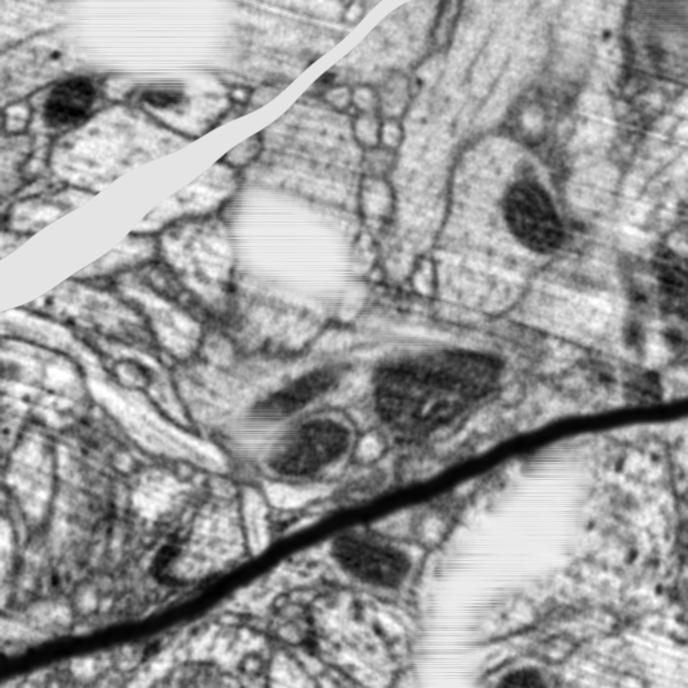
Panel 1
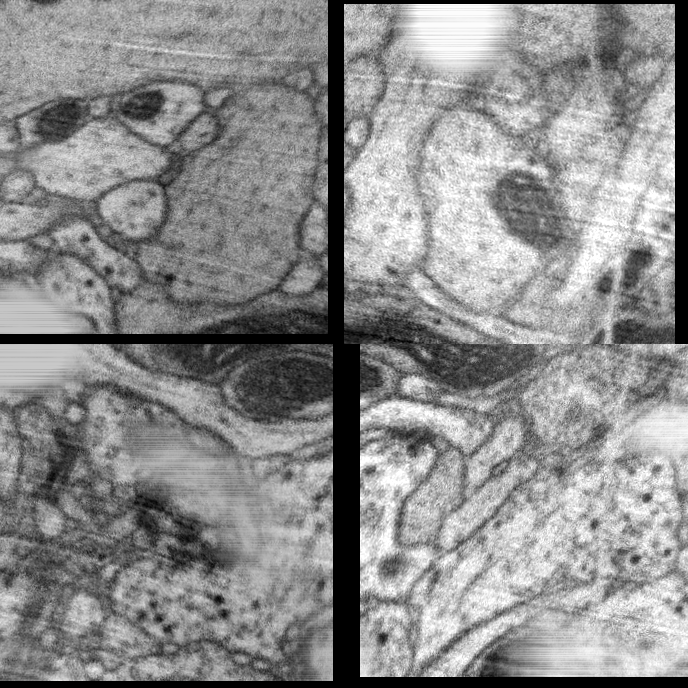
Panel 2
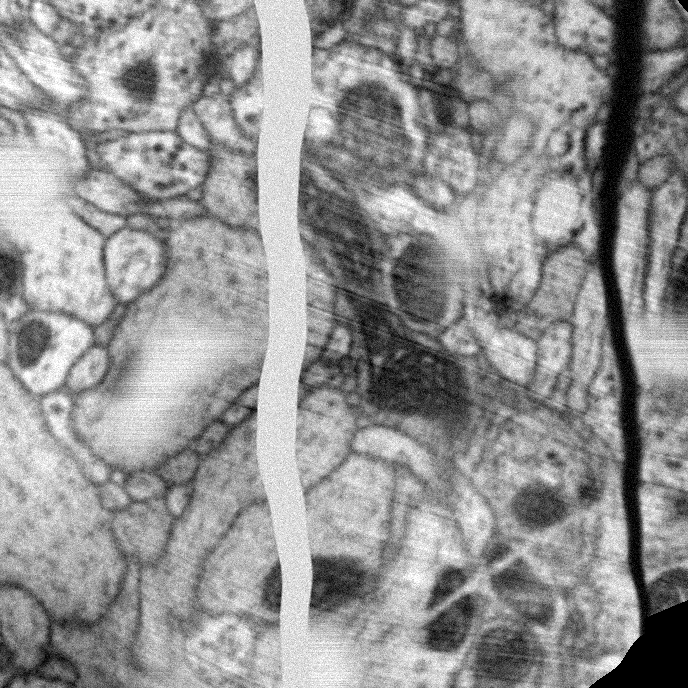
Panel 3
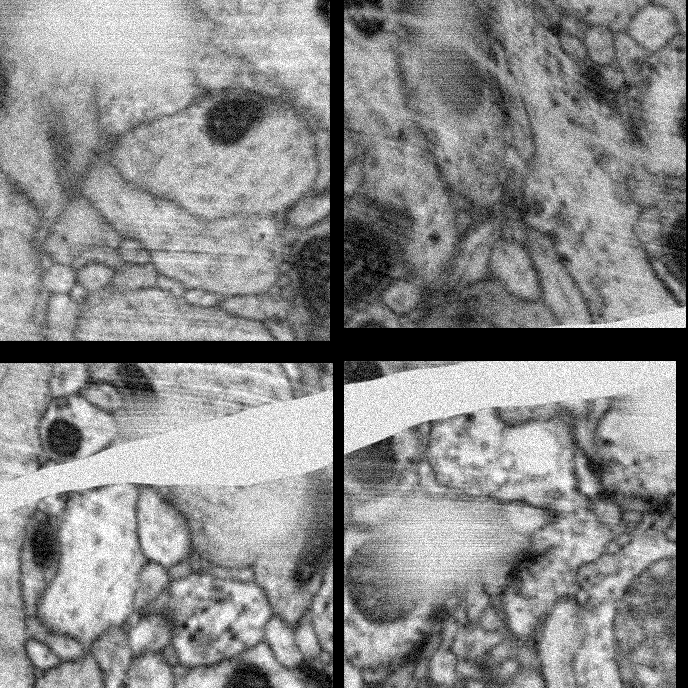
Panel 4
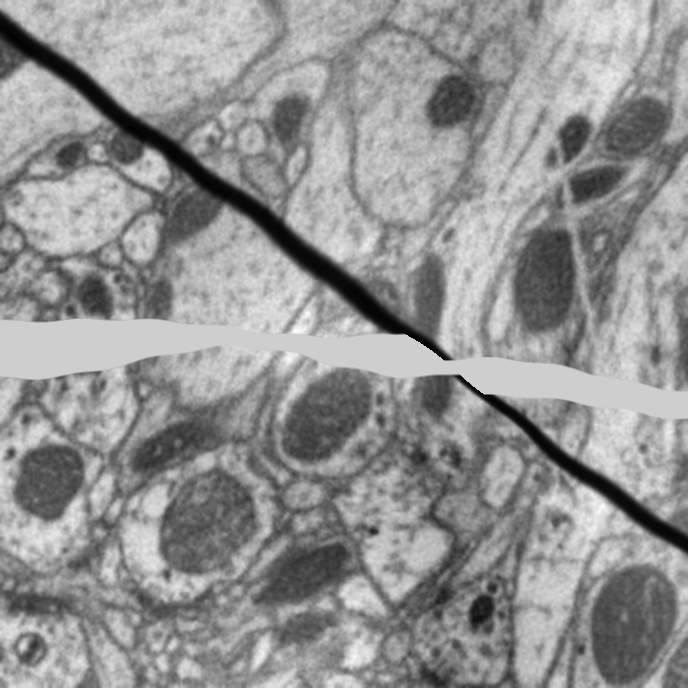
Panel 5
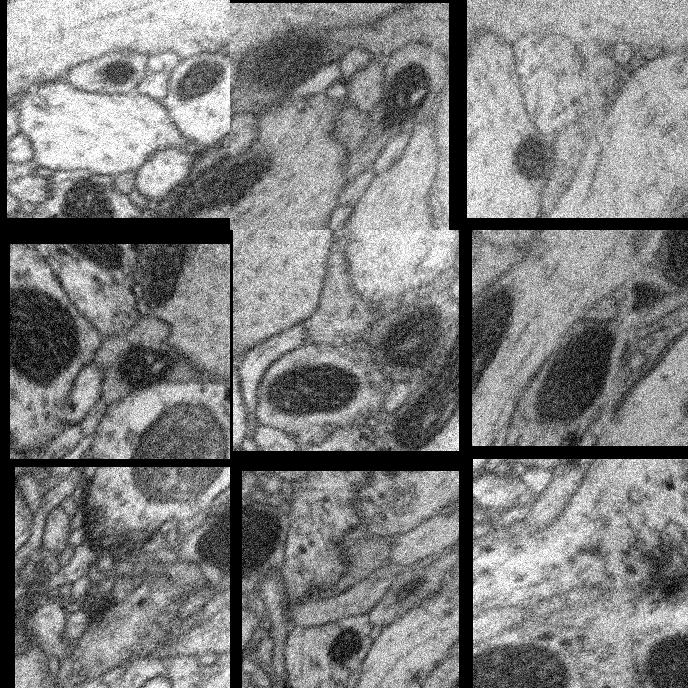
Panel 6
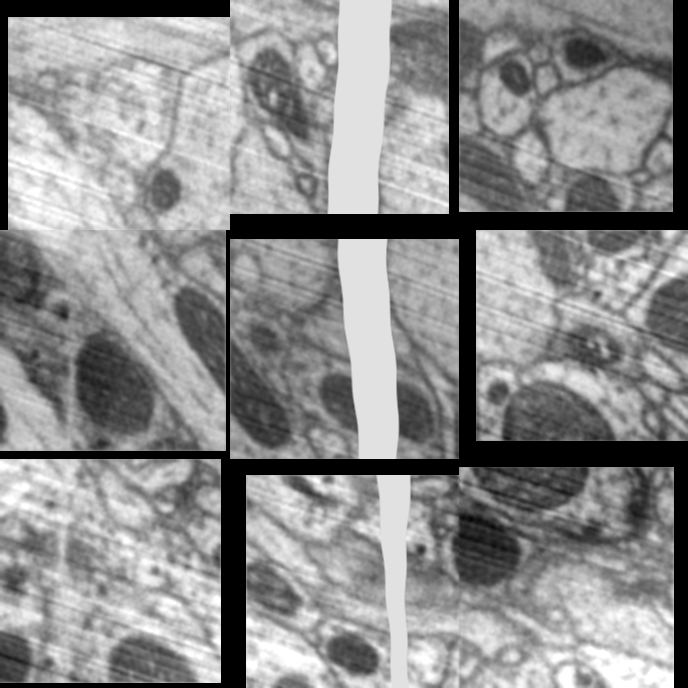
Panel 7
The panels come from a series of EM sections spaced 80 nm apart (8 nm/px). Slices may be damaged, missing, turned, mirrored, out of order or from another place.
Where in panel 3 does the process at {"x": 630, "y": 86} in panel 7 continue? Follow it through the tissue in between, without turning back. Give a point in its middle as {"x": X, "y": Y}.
{"x": 62, "y": 250}

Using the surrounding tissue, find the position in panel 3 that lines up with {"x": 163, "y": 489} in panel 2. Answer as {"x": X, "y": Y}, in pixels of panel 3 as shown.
{"x": 419, "y": 103}

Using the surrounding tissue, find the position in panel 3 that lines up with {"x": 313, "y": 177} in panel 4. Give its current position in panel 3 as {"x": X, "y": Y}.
{"x": 386, "y": 475}

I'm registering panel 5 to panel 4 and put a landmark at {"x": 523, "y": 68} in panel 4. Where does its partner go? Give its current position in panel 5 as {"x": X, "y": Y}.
{"x": 617, "y": 340}

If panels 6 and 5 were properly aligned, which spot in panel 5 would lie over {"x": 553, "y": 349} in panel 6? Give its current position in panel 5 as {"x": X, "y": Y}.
{"x": 505, "y": 269}

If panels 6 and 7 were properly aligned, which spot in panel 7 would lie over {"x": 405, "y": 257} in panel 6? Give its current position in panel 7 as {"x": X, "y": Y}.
{"x": 270, "y": 268}

